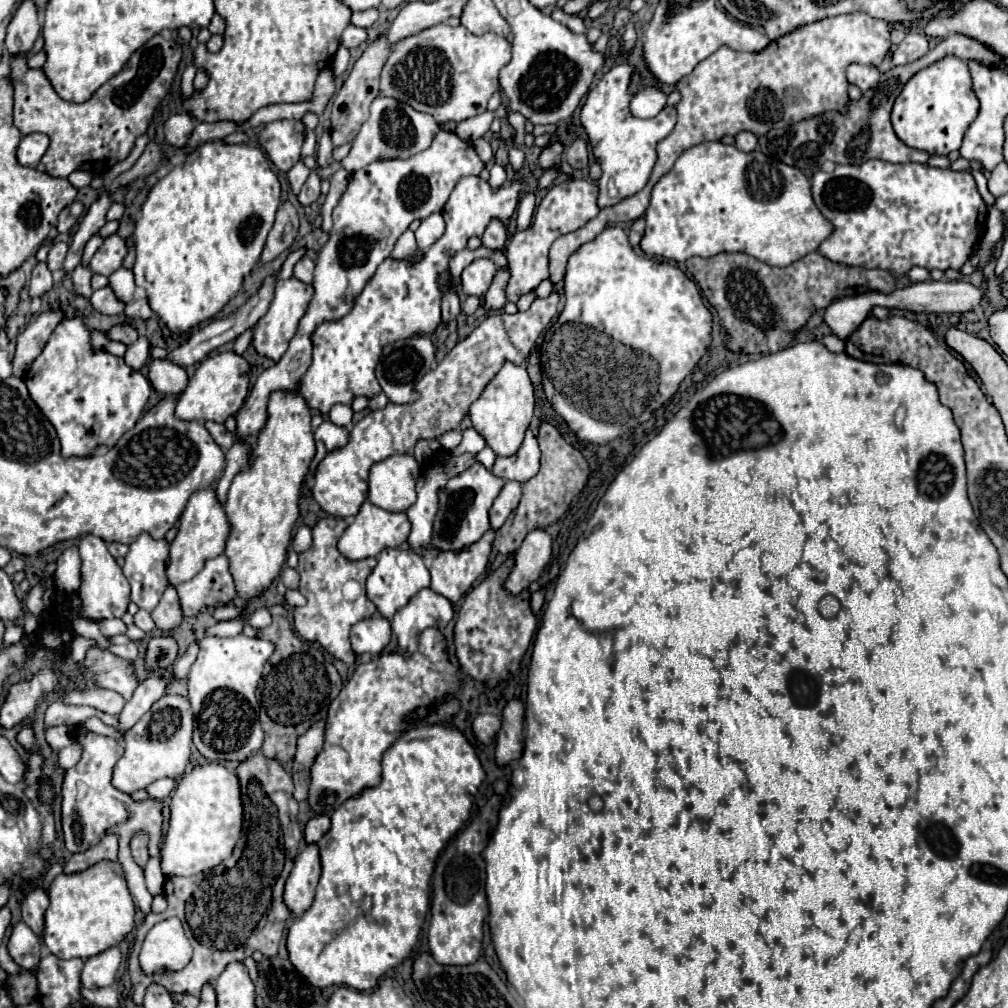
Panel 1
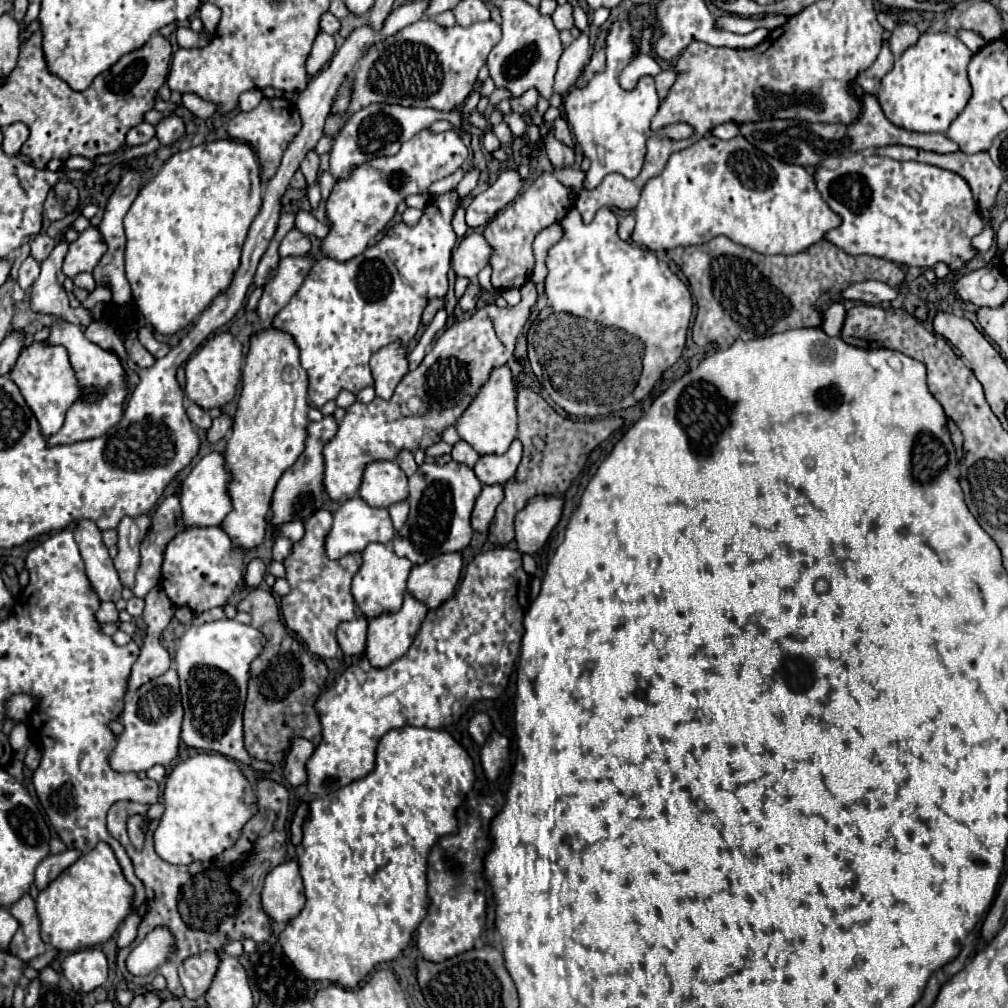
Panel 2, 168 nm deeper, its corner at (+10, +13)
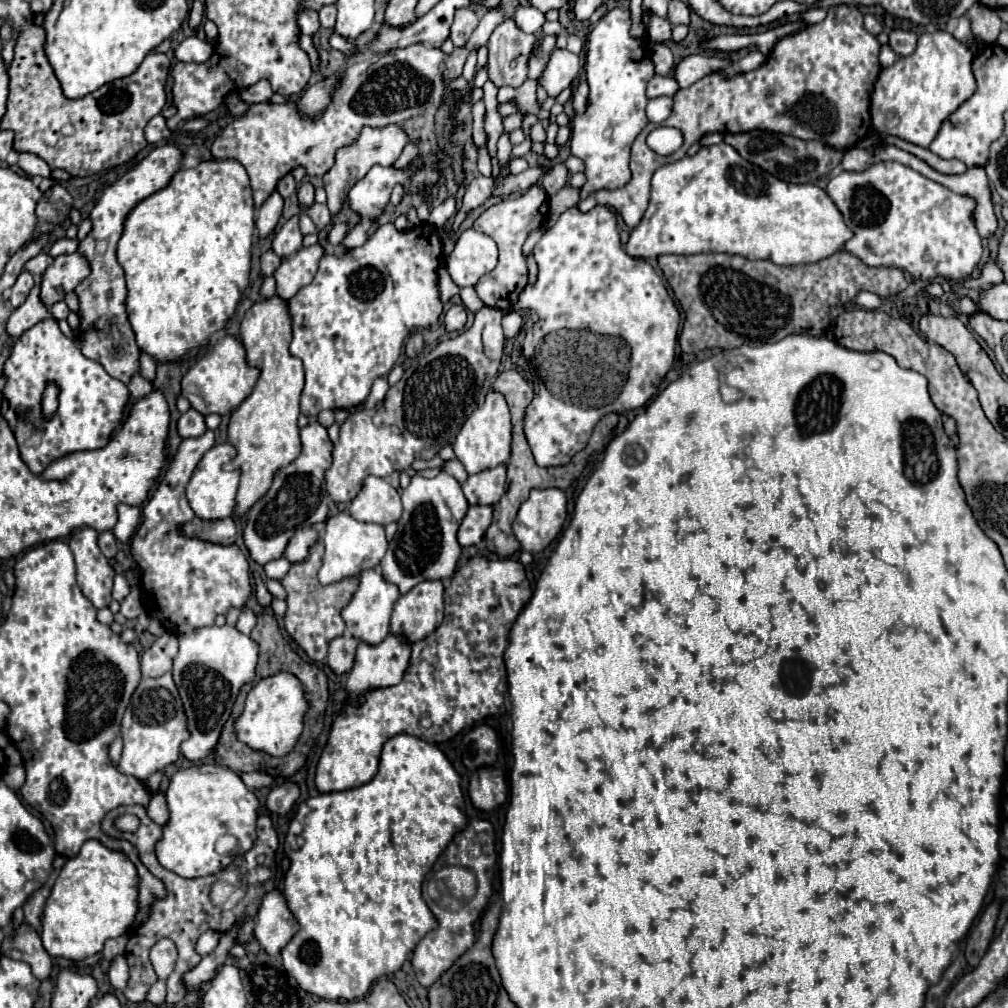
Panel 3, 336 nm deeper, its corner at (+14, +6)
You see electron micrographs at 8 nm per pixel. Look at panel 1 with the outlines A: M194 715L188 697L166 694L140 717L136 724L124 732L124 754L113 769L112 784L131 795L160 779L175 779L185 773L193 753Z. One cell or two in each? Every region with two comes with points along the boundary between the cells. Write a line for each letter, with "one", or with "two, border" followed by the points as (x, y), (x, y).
A: one

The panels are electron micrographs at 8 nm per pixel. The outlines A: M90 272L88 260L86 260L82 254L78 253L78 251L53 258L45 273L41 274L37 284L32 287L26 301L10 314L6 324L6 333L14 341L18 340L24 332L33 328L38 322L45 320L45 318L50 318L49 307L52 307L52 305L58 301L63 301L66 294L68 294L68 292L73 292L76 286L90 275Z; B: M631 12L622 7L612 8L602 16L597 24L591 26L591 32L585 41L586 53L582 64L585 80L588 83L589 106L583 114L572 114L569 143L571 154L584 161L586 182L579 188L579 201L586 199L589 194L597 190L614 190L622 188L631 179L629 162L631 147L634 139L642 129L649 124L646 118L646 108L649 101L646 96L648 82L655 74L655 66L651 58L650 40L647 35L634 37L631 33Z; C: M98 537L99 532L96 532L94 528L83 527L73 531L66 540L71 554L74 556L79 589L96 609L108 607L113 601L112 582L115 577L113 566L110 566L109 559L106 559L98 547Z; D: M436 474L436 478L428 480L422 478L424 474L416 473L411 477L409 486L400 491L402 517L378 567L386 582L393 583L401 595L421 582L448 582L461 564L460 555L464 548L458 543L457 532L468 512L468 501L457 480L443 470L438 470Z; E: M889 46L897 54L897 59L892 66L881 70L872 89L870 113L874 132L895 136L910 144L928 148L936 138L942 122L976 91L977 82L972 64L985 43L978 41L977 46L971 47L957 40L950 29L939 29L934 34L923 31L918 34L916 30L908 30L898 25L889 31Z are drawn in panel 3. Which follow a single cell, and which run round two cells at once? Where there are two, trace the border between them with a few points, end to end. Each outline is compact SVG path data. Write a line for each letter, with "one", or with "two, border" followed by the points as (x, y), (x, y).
A: two, border (37, 283), (39, 298), (49, 306)
B: one
C: one
D: one
E: two, border (919, 34), (915, 49), (908, 55), (897, 57)

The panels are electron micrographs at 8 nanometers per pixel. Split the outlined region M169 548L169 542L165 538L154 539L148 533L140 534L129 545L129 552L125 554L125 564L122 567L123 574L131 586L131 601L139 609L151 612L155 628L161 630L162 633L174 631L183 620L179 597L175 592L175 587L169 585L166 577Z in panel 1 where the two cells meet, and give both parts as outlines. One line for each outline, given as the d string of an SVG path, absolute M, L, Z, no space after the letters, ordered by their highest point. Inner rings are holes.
M148 533L140 534L129 545L129 552L125 554L125 564L122 567L131 586L131 601L139 609L151 612L156 608L163 596L166 587L169 586L166 577L166 565L169 560L169 542L165 538L154 539Z
M172 585L166 587L160 602L151 611L151 616L155 622L155 628L161 630L162 633L170 633L180 626L183 613L175 587Z

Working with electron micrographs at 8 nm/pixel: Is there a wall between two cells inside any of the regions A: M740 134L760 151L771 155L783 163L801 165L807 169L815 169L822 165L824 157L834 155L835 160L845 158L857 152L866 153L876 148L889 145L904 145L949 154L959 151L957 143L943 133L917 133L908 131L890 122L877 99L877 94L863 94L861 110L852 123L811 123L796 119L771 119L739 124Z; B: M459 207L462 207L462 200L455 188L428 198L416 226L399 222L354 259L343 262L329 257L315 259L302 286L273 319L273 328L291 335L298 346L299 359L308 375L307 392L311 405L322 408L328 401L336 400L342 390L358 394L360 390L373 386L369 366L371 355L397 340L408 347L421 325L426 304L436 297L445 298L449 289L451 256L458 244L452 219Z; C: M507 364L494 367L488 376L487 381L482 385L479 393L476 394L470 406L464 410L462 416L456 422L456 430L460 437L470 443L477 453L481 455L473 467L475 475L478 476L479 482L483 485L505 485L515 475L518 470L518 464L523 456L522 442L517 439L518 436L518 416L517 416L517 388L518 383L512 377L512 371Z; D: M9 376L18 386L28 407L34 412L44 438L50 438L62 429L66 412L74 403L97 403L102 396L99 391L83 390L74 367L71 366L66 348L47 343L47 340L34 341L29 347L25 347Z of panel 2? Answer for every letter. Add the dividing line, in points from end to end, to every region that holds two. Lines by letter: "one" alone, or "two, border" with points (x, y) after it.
A: one
B: one
C: two, border (516, 438), (501, 454), (488, 453), (481, 455)
D: one

